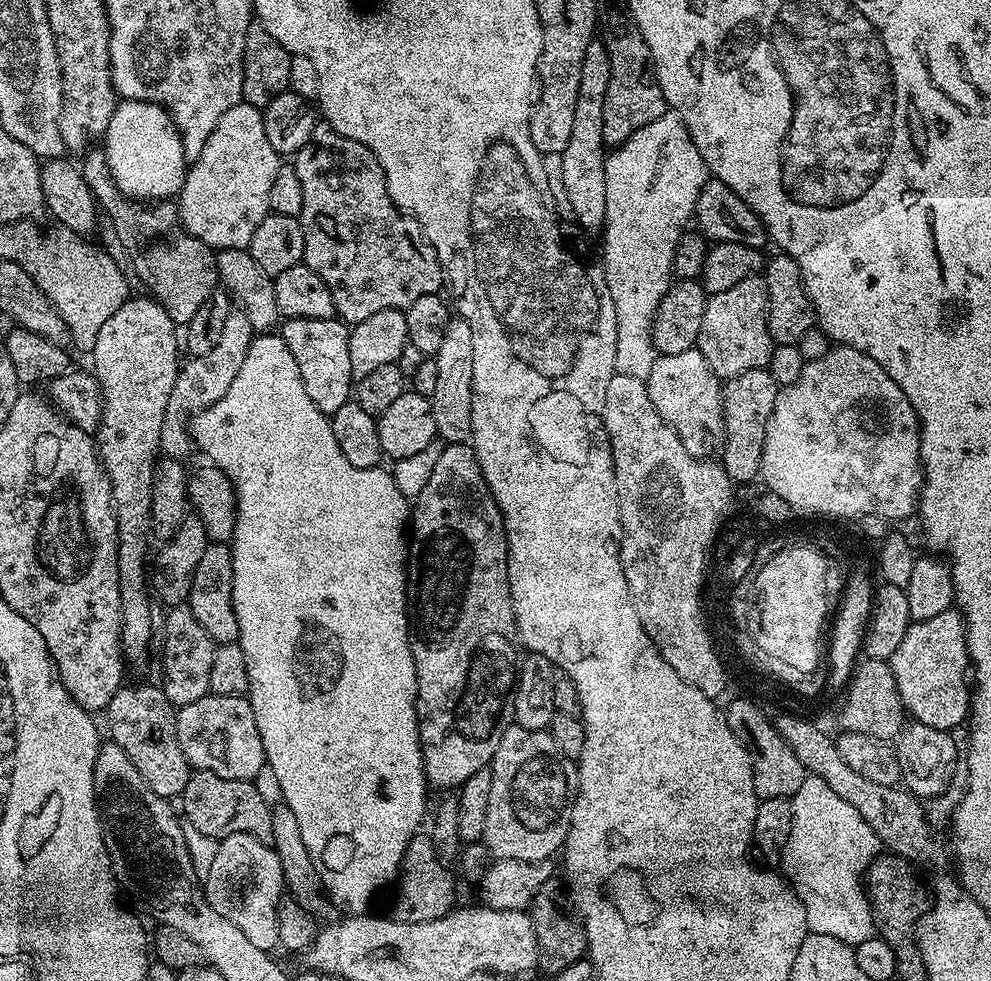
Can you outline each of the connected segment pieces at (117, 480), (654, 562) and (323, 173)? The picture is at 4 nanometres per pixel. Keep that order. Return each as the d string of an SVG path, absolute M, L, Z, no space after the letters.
M133 295L122 307L114 310L114 314L110 314L102 330L98 330L98 338L90 350L90 368L104 396L104 413L94 433L94 443L100 453L100 464L108 475L112 509L116 515L120 650L129 665L142 663L152 644L152 612L148 609L150 590L146 585L146 569L150 564L148 535L152 531L152 482L161 455L162 422L182 360L178 326L157 300L151 295L143 295Z
M617 372L610 378L610 386L606 386L606 402L604 403L604 429L608 435L608 441L612 447L612 461L614 462L614 474L616 475L616 485L618 486L618 510L620 511L620 565L624 571L624 577L628 583L628 589L632 595L634 602L634 610L638 610L638 618L642 622L642 626L646 630L646 634L652 641L656 643L656 649L662 654L662 658L666 662L670 662L670 666L674 666L678 678L682 678L686 682L690 682L690 686L694 686L698 690L702 690L702 694L713 698L720 698L724 692L724 687L730 684L729 674L722 674L720 667L713 657L711 648L705 640L704 628L701 628L700 621L697 619L696 609L696 590L699 587L700 568L704 561L705 545L712 536L713 529L717 529L720 524L725 523L728 512L728 503L732 500L732 491L734 485L729 476L724 472L723 467L719 463L711 464L713 461L708 458L692 456L690 450L686 450L686 446L682 446L682 442L678 438L678 434L674 434L674 430L663 418L658 414L658 410L654 410L654 402L650 402L650 394L648 393L647 383L638 378L630 378L630 374L622 374Z
M318 122L314 126L314 134L310 134L310 142L306 146L302 146L302 150L294 153L294 167L298 174L298 182L302 182L302 210L298 219L304 235L303 263L308 264L310 270L314 270L314 274L318 274L318 278L322 278L322 282L326 282L326 286L330 286L330 294L334 294L334 306L336 307L336 316L339 319L351 326L362 322L362 318L370 318L370 314L378 314L378 310L390 310L391 308L406 310L414 302L418 302L418 298L435 296L441 291L444 284L444 271L440 268L434 246L428 244L428 240L424 237L424 231L420 229L418 222L401 212L392 201L378 158L370 149L362 146L362 142L354 142L350 138L340 136L330 125Z

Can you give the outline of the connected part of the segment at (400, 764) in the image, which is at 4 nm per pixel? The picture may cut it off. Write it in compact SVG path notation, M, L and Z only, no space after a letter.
M260 334L253 339L246 362L242 362L242 370L238 370L238 378L230 382L230 390L226 390L218 402L192 417L190 431L195 447L201 448L208 455L207 459L224 471L236 491L236 525L230 541L234 562L232 605L238 643L242 654L246 654L246 695L254 710L254 722L258 722L258 738L262 738L267 771L272 771L284 795L281 796L283 803L294 810L294 818L298 818L302 842L306 842L306 850L310 850L310 858L314 858L318 866L318 874L333 906L344 914L367 913L372 896L399 877L408 844L421 831L420 823L423 820L425 823L429 811L430 785L424 773L420 723L416 717L416 667L408 645L406 525L410 520L409 501L402 490L398 490L391 471L383 467L359 468L346 462L342 450L338 450L331 419L310 402L306 386L302 386L302 374L298 374L298 362L294 362L290 346L286 346L279 334Z

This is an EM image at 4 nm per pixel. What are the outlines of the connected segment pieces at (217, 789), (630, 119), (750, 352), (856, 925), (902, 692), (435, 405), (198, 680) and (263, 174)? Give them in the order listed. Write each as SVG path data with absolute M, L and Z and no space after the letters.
M193 771L188 777L184 791L178 797L178 803L184 807L182 816L187 827L213 836L217 842L235 832L260 830L256 828L271 829L272 808L264 801L263 794L256 786L250 780L223 780L213 772Z
M619 3L603 9L598 20L598 36L610 54L610 86L606 86L606 106L602 106L602 134L605 145L626 142L634 130L650 125L666 112L664 95L652 67L652 55L636 23Z
M763 275L742 278L742 282L730 286L730 290L708 297L696 347L700 349L702 358L706 358L710 370L721 378L768 367L774 345L768 329L768 295Z
M811 774L805 775L802 786L798 786L798 790L790 799L790 838L786 838L786 846L780 851L778 868L806 910L808 931L814 934L828 934L851 946L866 942L873 936L874 929L872 907L868 904L866 888L862 881L874 857L881 855L880 839L874 834L874 830L870 830L870 822L866 822L866 818L862 818L862 814L858 814L854 806L838 798L838 794L834 794L834 790L826 786L822 778Z
M949 610L938 614L938 618L909 624L906 638L894 650L890 663L904 711L915 723L952 732L967 721L970 711L968 630L959 611Z
M453 315L451 319L449 319L448 325L446 326L446 334L442 334L442 346L438 346L434 359L438 362L438 382L434 385L434 394L430 398L430 407L434 414L436 435L441 441L450 444L465 443L472 434L472 427L470 426L470 410L472 409L472 387L474 386L474 334L470 330L470 326L466 326L466 322L461 316Z
M187 603L174 604L167 609L168 617L164 620L164 681L162 687L166 698L177 709L190 706L190 702L198 702L198 698L209 695L210 686L210 665L214 662L214 654L217 650L217 643L198 626L198 618L189 610Z
M243 102L230 106L218 118L218 126L214 126L210 138L206 138L202 154L191 161L184 173L184 185L178 197L179 223L184 231L213 250L247 249L254 230L270 214L270 185L281 163L280 153L266 139L263 111Z

